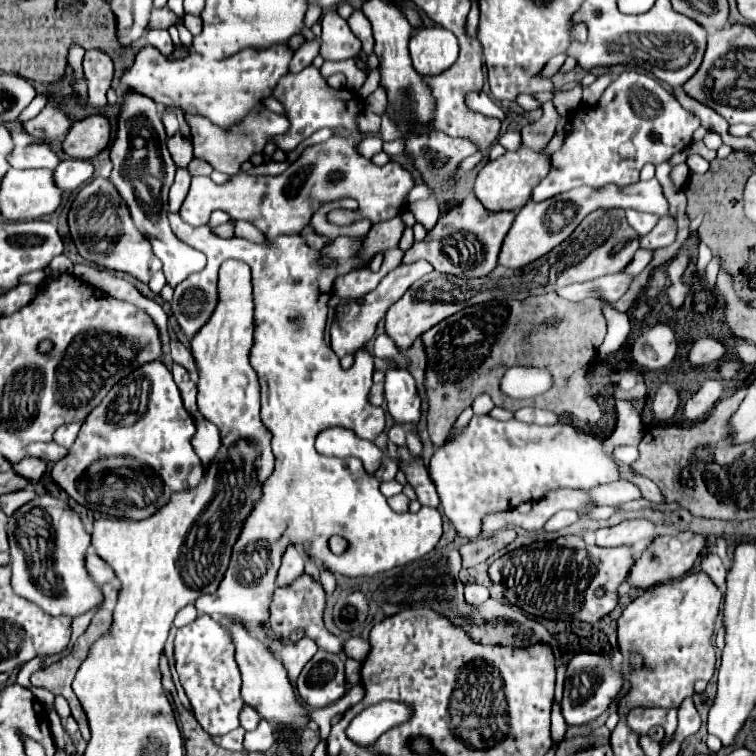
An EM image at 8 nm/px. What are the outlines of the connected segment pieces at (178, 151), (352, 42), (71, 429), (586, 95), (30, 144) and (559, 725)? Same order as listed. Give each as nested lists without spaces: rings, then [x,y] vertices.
[[[177,130],[173,136],[167,138],[167,146],[169,146],[169,152],[171,152],[177,168],[183,168],[183,166],[187,166],[191,162],[191,158],[193,158],[193,152],[191,152],[193,142],[181,130]]]
[[[327,10],[321,16],[321,28],[321,56],[325,60],[345,60],[359,52],[361,42],[335,10]]]
[[[73,422],[73,424],[59,426],[59,428],[57,428],[57,432],[55,432],[55,436],[53,436],[53,442],[57,442],[57,444],[61,444],[61,446],[69,448],[69,446],[73,444],[73,440],[75,440],[75,436],[77,436],[79,428],[81,428],[81,422]]]
[[[603,74],[603,76],[599,76],[589,88],[583,88],[583,104],[585,104],[585,106],[595,104],[595,102],[599,100],[599,96],[603,94],[603,90],[609,86],[609,82],[611,82],[609,74]]]
[[[31,136],[25,138],[23,142],[19,142],[7,160],[13,168],[19,168],[19,170],[27,170],[27,168],[53,170],[61,162],[59,156],[51,150],[51,146],[47,142],[33,140]]]
[[[553,701],[551,712],[551,738],[553,743],[558,743],[564,739],[567,725],[561,713],[560,704]]]

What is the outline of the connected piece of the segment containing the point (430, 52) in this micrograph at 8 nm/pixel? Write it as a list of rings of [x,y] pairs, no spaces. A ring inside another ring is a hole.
[[[429,26],[419,28],[411,40],[409,50],[413,58],[413,68],[421,76],[433,76],[447,70],[457,60],[457,38],[451,36],[445,28]]]

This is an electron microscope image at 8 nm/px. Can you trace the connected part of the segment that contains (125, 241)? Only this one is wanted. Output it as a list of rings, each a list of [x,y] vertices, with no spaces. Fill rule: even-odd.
[[[93,178],[89,184],[85,184],[79,194],[75,196],[71,210],[69,210],[69,230],[71,238],[79,250],[79,254],[87,262],[95,262],[103,268],[127,272],[135,276],[141,282],[149,282],[149,260],[153,258],[151,244],[147,238],[139,234],[135,228],[127,206],[123,204],[121,196],[113,188],[113,184],[107,178]],[[119,212],[119,216],[117,216]]]

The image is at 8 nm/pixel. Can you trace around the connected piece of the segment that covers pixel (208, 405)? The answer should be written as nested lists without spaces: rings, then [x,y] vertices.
[[[225,260],[219,268],[219,282],[217,282],[217,306],[209,318],[209,322],[193,336],[191,340],[191,348],[193,348],[193,356],[199,368],[199,382],[197,382],[197,406],[199,412],[213,422],[215,426],[219,426],[221,430],[221,442],[223,442],[223,450],[221,452],[229,452],[231,448],[235,448],[235,444],[239,440],[251,442],[255,446],[255,450],[259,452],[259,456],[255,458],[253,470],[261,476],[269,476],[274,469],[274,455],[272,453],[271,432],[267,432],[265,424],[261,422],[259,416],[259,382],[257,382],[257,374],[249,364],[249,352],[251,352],[251,344],[253,344],[253,332],[255,332],[255,302],[253,302],[253,286],[251,286],[251,268],[247,268],[247,264],[237,262],[237,260]]]

